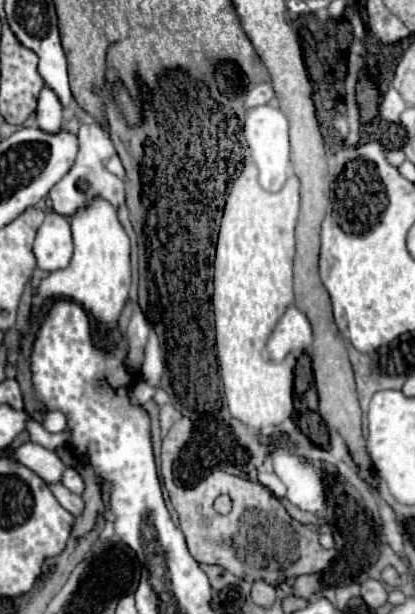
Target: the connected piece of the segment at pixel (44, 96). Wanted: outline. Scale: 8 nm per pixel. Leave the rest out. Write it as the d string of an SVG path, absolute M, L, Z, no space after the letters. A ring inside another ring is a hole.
M44 86L38 96L38 110L36 110L38 126L52 134L58 132L62 128L62 112L64 112L64 108L58 102L58 96L54 94L54 90Z

